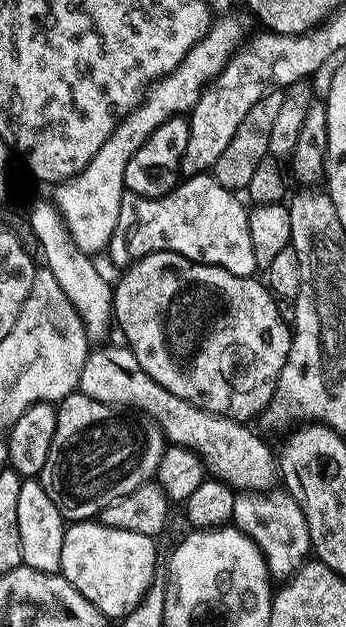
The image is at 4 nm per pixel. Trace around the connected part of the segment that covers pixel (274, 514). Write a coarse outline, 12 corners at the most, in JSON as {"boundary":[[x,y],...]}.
{"boundary":[[287,490],[237,493],[232,522],[273,579],[309,561],[310,528]]}

